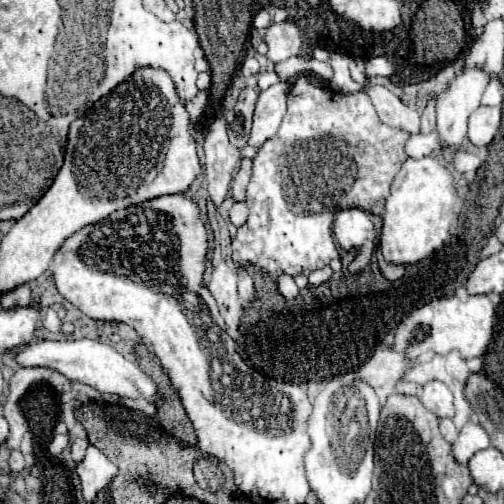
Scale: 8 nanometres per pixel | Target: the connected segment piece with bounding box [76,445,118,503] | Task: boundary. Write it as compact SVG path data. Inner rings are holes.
M88 447L80 463L76 463L76 473L82 483L82 495L86 503L94 503L96 495L112 483L118 475L118 467L96 447Z

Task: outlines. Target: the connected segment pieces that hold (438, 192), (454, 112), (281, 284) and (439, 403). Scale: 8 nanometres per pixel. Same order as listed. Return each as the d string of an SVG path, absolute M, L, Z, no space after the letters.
M434 157L408 159L392 183L392 193L382 217L380 251L384 259L394 265L412 265L430 257L448 239L456 219L456 205L458 193L454 189L454 175L444 163Z
M468 69L462 75L456 75L452 79L452 83L444 89L444 93L438 95L438 103L436 103L436 111L438 111L438 139L442 149L460 149L464 139L466 139L466 127L468 127L468 117L480 107L480 99L484 93L486 83L494 79L490 75L486 75L482 69Z
M280 275L278 279L278 291L286 297L286 299L296 299L298 297L298 287L294 283L294 279L290 275Z
M430 381L422 387L420 391L420 401L422 405L436 413L438 417L454 417L454 403L452 403L452 393L450 389L440 383L440 381Z

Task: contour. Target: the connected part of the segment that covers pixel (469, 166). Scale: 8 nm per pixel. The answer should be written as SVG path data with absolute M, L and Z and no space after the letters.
M454 151L454 165L456 165L456 171L466 171L466 173L474 173L480 165L482 165L482 159L474 153L468 153L468 151Z

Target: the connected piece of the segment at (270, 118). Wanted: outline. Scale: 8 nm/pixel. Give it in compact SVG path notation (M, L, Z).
M288 83L272 85L260 93L254 111L252 131L248 137L250 147L260 147L266 139L276 135L280 121L286 113L286 95L288 95Z

